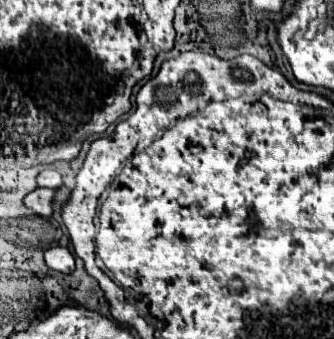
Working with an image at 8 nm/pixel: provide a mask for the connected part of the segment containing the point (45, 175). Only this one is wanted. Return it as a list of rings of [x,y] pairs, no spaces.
[[[42,170],[36,178],[36,184],[46,188],[58,188],[62,184],[62,176],[56,170]]]

